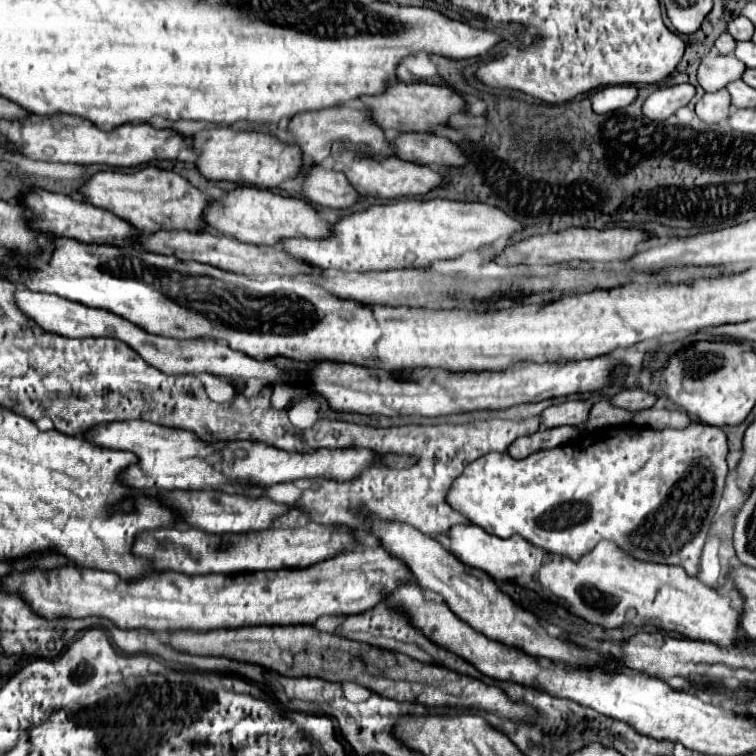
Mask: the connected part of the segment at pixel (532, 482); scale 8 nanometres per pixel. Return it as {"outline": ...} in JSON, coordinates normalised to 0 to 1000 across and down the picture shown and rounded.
{"outline":[[[914,558],[906,569],[888,569],[888,566],[864,569],[864,566],[845,566],[840,561],[829,561],[829,563],[819,563],[819,566],[771,571],[763,582],[758,582],[747,590],[729,593],[729,595],[713,595],[692,608],[681,608],[671,598],[668,601],[649,598],[628,611],[623,611],[612,622],[612,627],[607,632],[602,632],[599,643],[591,651],[591,667],[597,667],[597,672],[610,677],[628,696],[636,696],[639,701],[644,701],[660,712],[673,712],[679,706],[689,706],[702,720],[721,725],[724,730],[755,735],[758,741],[766,741],[766,735],[782,730],[792,714],[808,714],[821,728],[835,733],[837,738],[856,741],[856,743],[874,743],[874,746],[896,746],[896,749],[903,749],[911,757],[911,762],[922,762],[927,725],[930,725],[935,701],[940,696],[940,688],[948,677],[948,669],[951,669],[951,661],[956,653],[956,643],[959,643],[959,630],[962,630],[962,608],[959,606],[962,606],[962,577],[954,566],[935,563],[935,561],[919,561],[919,558]]]}

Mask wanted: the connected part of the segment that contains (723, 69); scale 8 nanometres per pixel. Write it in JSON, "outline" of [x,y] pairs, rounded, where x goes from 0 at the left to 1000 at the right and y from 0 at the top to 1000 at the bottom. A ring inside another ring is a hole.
{"outline":[[[970,71],[964,74],[933,74],[922,93],[922,106],[933,122],[948,122],[967,106],[978,106],[985,95],[985,85]]]}

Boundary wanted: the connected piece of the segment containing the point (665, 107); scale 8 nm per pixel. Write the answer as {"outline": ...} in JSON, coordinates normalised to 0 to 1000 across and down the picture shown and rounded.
{"outline":[[[896,111],[866,119],[851,138],[851,151],[858,159],[882,159],[898,143],[909,140],[919,127],[919,114],[914,111]]]}

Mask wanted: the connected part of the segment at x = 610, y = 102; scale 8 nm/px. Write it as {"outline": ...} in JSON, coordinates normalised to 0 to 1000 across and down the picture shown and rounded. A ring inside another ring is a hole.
{"outline":[[[800,114],[784,124],[782,135],[790,151],[800,151],[832,140],[840,130],[843,130],[840,114]]]}

